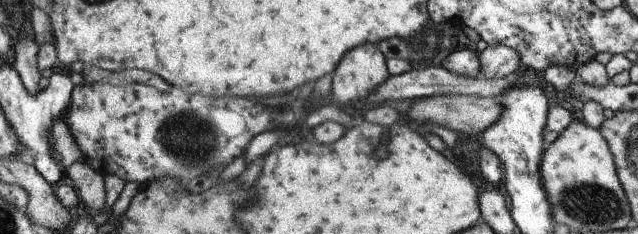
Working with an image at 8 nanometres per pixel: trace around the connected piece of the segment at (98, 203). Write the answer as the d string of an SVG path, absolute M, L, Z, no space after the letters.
M81 159L63 170L71 178L80 200L86 207L101 211L106 203L103 173L96 172Z

